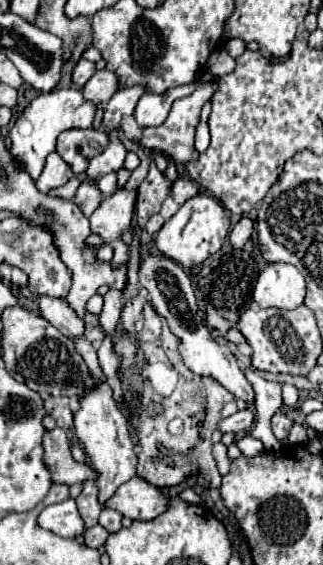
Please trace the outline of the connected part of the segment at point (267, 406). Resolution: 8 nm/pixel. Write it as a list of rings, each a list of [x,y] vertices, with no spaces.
[[[252,368],[246,369],[244,373],[256,393],[256,423],[254,423],[254,429],[250,431],[250,435],[260,439],[264,443],[266,451],[276,451],[282,445],[270,429],[270,419],[282,407],[282,391],[280,391],[282,385],[262,379],[260,373]]]

